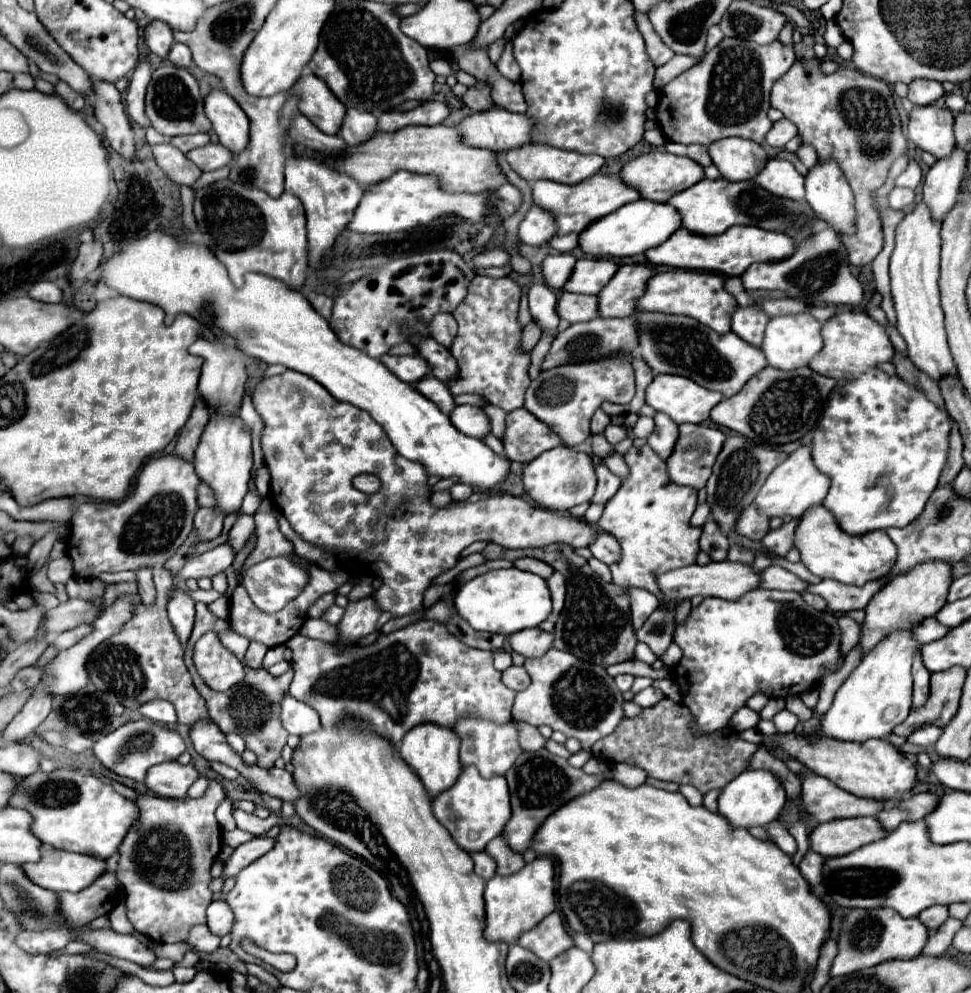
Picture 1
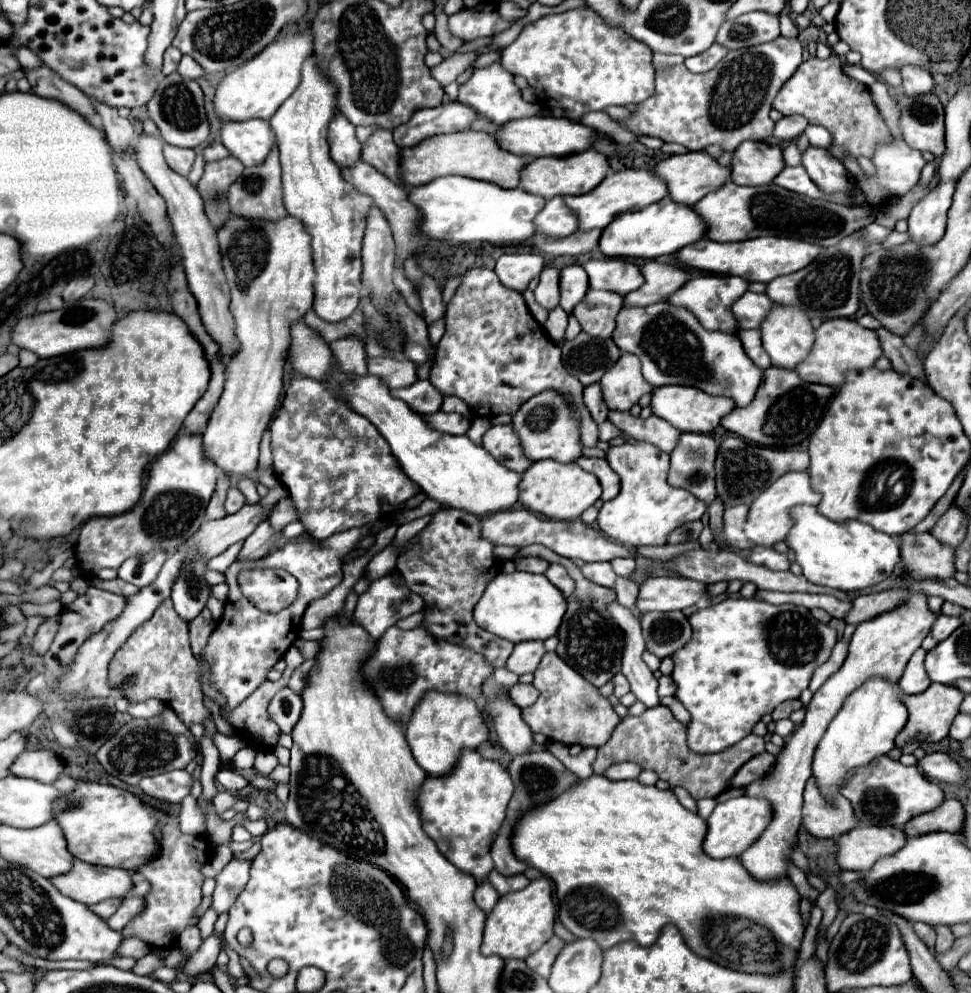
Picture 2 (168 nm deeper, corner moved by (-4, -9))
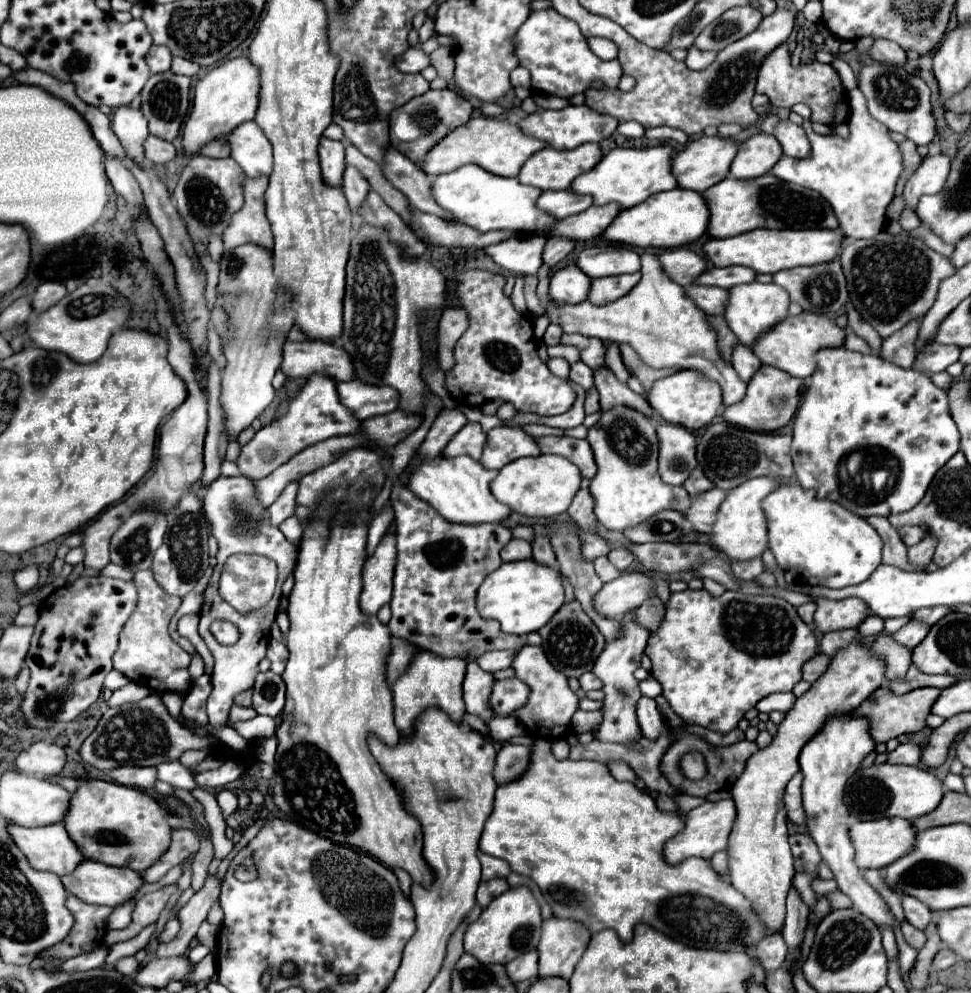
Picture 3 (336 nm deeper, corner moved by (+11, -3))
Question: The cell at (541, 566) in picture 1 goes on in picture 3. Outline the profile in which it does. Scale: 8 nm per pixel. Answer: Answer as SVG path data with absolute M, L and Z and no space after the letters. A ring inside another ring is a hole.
M511 539L503 549L501 549L501 559L507 561L523 561L529 559L533 553L533 547L529 541L523 539Z

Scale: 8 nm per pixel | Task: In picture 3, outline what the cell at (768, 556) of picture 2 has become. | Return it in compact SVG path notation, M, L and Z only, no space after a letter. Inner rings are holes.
M755 557L751 561L733 561L731 563L731 571L737 579L741 581L751 581L755 577L759 577L765 571L765 565L761 561L761 557Z

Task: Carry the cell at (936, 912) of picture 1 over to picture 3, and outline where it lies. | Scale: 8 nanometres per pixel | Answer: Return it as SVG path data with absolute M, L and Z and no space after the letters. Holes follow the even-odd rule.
M903 921L901 923L901 931L903 931L903 937L905 937L905 941L911 945L911 947L915 947L915 949L921 949L923 945L925 945L925 933L921 933L919 929L913 929L913 925L909 925L909 921Z

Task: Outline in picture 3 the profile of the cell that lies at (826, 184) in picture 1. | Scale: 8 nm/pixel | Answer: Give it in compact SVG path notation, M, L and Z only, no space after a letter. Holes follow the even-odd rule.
M789 119L779 121L775 129L775 137L783 147L783 155L795 157L795 159L807 159L811 155L811 145L805 137L803 127L793 125Z

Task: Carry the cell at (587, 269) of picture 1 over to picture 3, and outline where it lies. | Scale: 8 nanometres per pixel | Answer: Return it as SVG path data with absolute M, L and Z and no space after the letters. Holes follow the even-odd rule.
M601 245L601 247L583 249L579 253L577 267L583 273L587 273L591 279L595 279L595 277L637 273L641 269L641 259L629 247L623 247L623 245Z

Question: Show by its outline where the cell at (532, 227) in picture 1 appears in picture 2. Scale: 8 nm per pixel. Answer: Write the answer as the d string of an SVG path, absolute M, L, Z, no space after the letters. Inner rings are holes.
M554 197L546 203L546 207L536 215L536 233L544 235L558 235L566 237L576 231L576 215L574 211L564 203L562 197Z

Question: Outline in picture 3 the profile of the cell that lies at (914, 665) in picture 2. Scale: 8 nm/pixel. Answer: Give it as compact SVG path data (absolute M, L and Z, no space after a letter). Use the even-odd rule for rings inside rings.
M879 635L877 641L871 645L871 649L885 659L887 663L885 677L889 681L895 681L895 679L901 679L901 675L907 675L907 669L911 665L911 649L899 645L895 639L887 635Z

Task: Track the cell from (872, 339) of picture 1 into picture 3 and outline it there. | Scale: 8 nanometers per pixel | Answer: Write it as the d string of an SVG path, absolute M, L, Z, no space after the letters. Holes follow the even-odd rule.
M801 313L797 317L785 317L777 329L771 329L753 345L751 349L757 351L757 357L761 357L761 363L773 365L781 371L787 371L793 377L807 379L815 371L815 353L825 349L825 347L843 347L845 343L845 329L841 329L835 321L831 321L827 315L821 313Z

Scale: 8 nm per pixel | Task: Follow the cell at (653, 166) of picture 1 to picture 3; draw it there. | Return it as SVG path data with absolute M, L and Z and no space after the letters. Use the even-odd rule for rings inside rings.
M699 137L689 141L679 153L675 153L671 163L671 173L677 179L677 187L703 193L705 189L713 187L717 181L723 181L729 175L729 167L735 153L737 153L735 143L723 141L719 137Z

